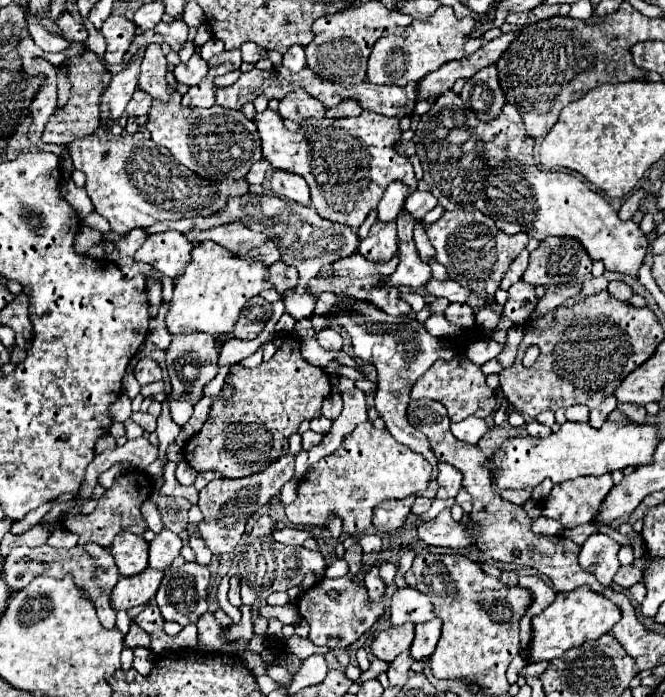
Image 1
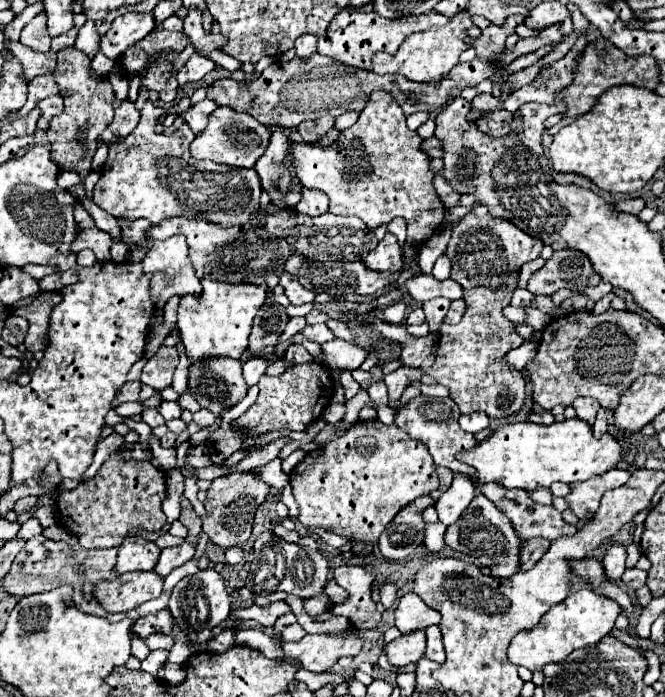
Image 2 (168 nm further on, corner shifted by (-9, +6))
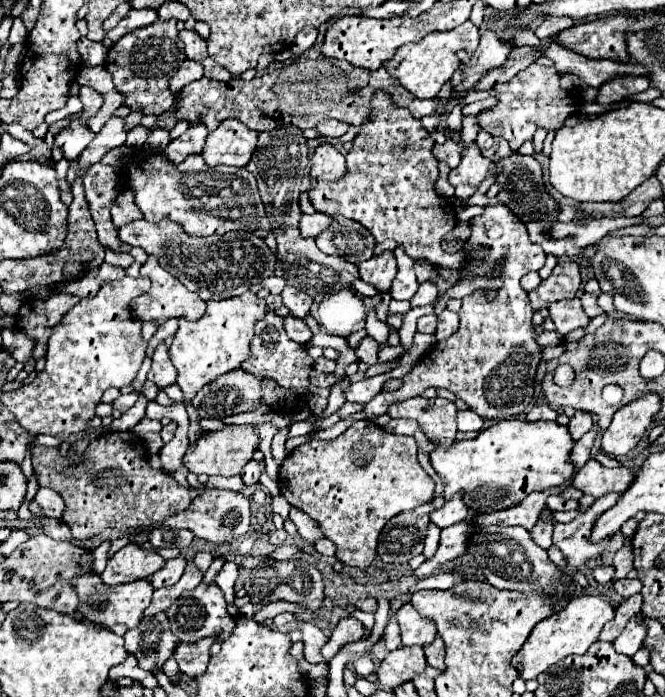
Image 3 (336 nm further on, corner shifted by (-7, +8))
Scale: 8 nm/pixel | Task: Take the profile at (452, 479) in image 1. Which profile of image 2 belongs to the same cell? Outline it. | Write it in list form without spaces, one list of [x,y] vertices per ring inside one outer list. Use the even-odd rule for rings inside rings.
[[[456,472],[452,486],[440,496],[440,500],[436,500],[436,510],[438,510],[438,518],[440,522],[444,522],[446,526],[454,524],[462,512],[468,508],[468,504],[474,498],[474,484],[470,480],[470,476]]]

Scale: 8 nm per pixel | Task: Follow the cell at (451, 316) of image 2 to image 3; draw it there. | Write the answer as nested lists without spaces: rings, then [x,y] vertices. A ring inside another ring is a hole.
[[[444,310],[440,316],[438,316],[438,330],[436,330],[436,338],[438,340],[446,340],[448,336],[452,336],[454,332],[458,330],[458,314],[456,312],[450,312],[450,310]]]

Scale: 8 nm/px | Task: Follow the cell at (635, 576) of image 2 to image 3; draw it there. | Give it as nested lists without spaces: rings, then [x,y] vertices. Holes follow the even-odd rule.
[[[624,578],[624,580],[616,580],[614,582],[614,590],[622,596],[622,598],[630,598],[634,594],[638,594],[642,588],[642,582],[640,580],[630,580],[630,578]]]

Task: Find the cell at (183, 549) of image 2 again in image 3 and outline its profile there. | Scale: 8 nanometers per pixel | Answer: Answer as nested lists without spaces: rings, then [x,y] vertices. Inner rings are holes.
[[[182,556],[174,558],[174,560],[168,560],[168,562],[166,562],[166,566],[164,566],[162,570],[158,570],[158,572],[150,578],[152,586],[154,586],[154,588],[174,586],[174,584],[180,580],[180,576],[182,576],[184,566],[186,566],[186,560],[184,560]]]

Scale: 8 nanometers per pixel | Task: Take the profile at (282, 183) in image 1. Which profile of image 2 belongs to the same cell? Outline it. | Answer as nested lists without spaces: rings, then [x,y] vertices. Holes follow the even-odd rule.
[[[300,188],[300,202],[296,206],[298,212],[304,212],[304,214],[310,214],[310,216],[318,216],[322,212],[328,210],[328,196],[320,190],[308,190],[308,188]]]

